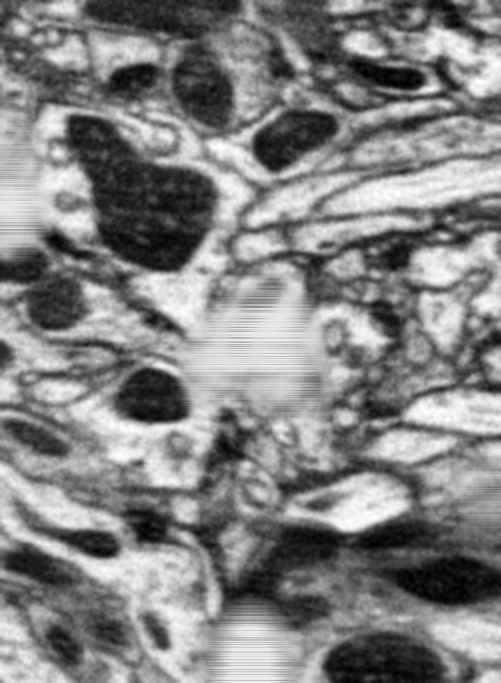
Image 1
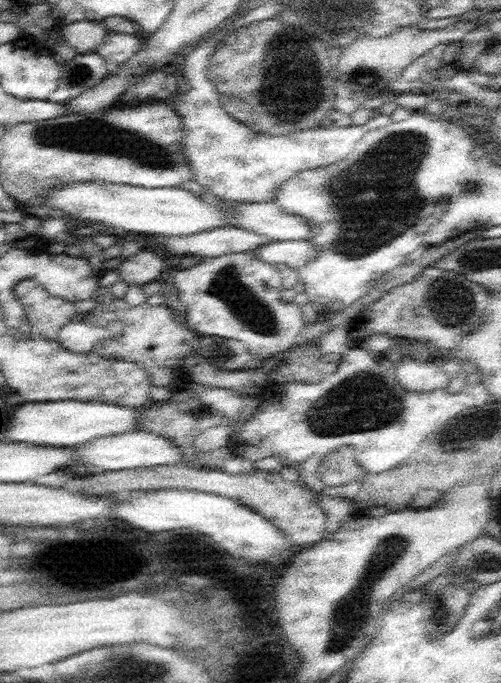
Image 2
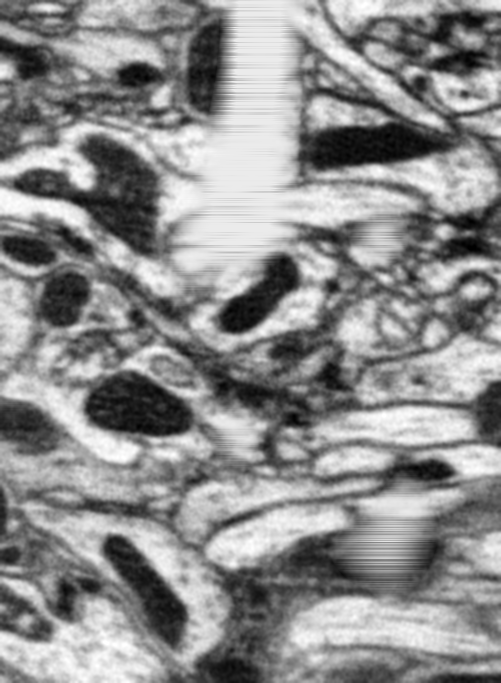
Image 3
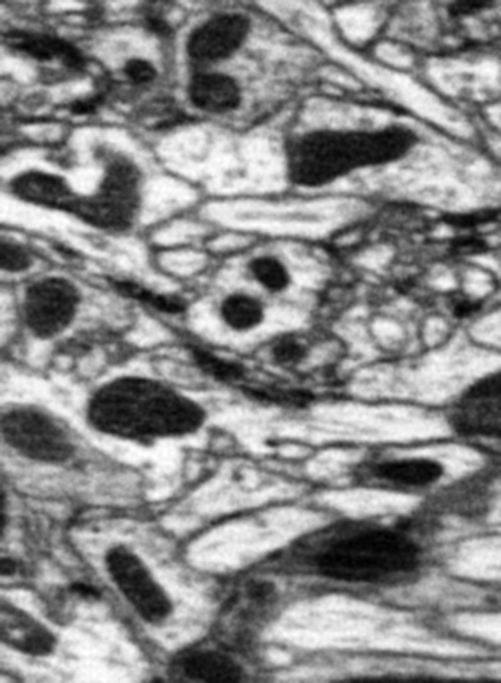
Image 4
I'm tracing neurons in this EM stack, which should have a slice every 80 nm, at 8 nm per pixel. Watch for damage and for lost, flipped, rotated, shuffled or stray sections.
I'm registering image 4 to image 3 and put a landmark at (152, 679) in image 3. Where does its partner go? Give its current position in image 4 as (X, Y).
(138, 678)

